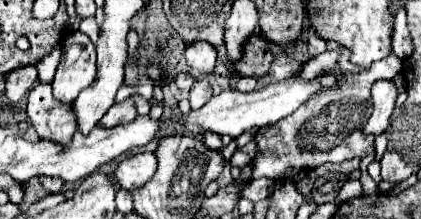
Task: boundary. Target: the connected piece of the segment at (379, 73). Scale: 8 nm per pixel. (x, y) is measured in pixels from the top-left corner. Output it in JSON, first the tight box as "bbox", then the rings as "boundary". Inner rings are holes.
{"bbox":[252,51,402,195],"boundary":[[[324,51],[322,55],[310,59],[300,75],[312,79],[326,71],[336,71],[338,85],[332,89],[324,89],[310,97],[310,101],[302,103],[302,109],[294,111],[290,117],[278,121],[278,125],[270,125],[256,133],[258,141],[258,155],[252,159],[254,165],[254,179],[268,177],[268,179],[282,179],[288,167],[300,169],[314,169],[322,163],[340,163],[346,159],[360,157],[360,182],[364,195],[379,192],[377,184],[368,175],[367,167],[374,161],[374,137],[366,137],[362,133],[362,125],[366,125],[366,117],[370,117],[370,89],[376,79],[392,79],[400,73],[402,61],[390,53],[386,59],[376,61],[370,69],[360,69],[358,65],[350,63],[350,51]]]}

